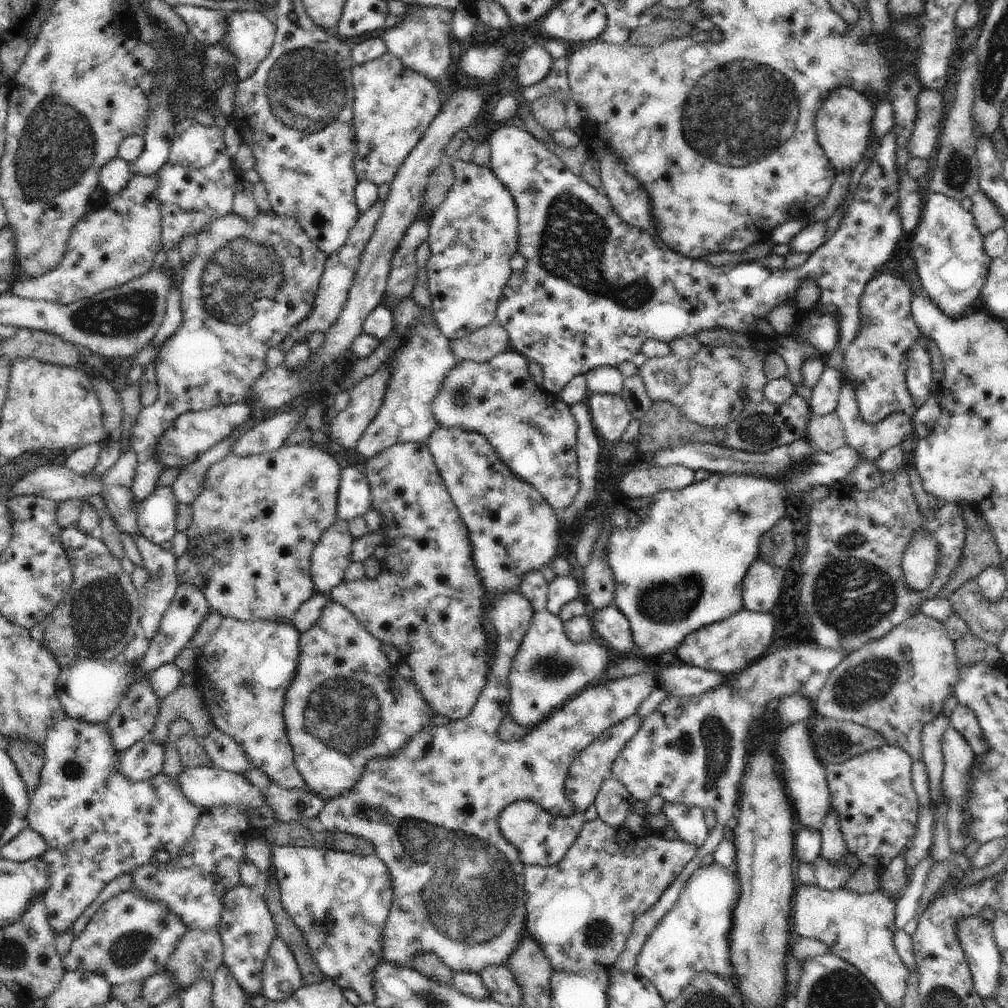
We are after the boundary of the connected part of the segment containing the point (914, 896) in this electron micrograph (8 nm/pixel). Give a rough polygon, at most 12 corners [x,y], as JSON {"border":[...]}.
{"border":[[932,847],[913,868],[908,888],[897,902],[895,923],[904,928],[917,917],[926,878]]}

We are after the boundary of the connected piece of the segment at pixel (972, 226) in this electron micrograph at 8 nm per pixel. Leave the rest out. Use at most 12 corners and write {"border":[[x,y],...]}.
{"border":[[928,193],[911,236],[917,290],[946,316],[992,259],[960,201]]}

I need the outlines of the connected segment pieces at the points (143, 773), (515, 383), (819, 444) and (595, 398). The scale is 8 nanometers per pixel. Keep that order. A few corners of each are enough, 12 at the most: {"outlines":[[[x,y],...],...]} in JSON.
{"outlines":[[[147,738],[123,754],[118,772],[132,782],[161,774],[165,746]],[[513,348],[462,361],[431,409],[483,434],[558,515],[577,422]],[[836,411],[813,415],[806,439],[834,452],[847,444]],[[621,393],[593,394],[590,407],[604,443],[619,442],[634,421]]]}

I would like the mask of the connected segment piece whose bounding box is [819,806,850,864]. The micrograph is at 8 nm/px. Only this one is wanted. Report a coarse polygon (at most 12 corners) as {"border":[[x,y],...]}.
{"border":[[834,806],[822,824],[821,851],[826,862],[849,853]]}

